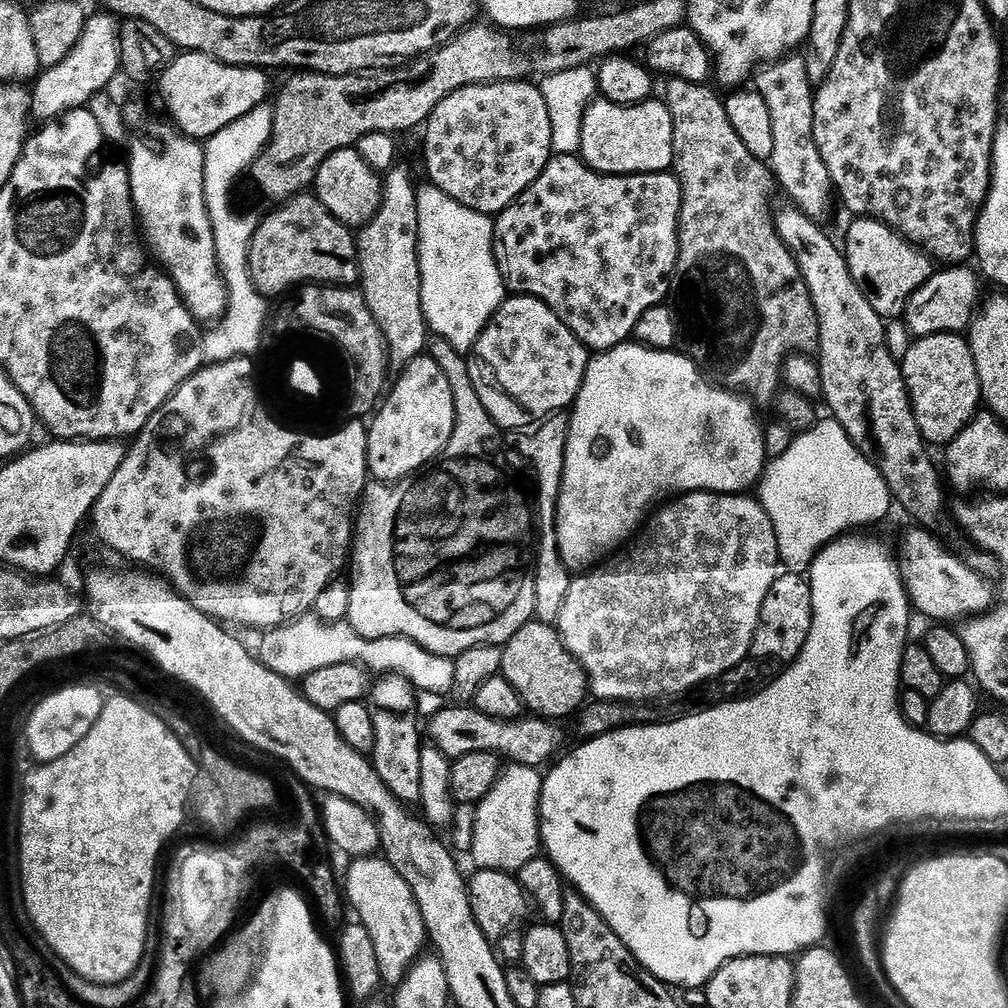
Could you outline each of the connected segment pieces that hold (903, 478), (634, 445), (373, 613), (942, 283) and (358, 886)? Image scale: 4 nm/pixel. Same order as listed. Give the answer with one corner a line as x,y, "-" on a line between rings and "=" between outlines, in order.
788,206
784,213
779,213
776,228
784,245
795,256
800,273
810,290
814,302
814,310
820,323
820,347
818,363
822,374
823,403
828,403
831,415
846,430
846,434
854,442
854,446
875,464
892,491
892,499
900,504
910,515
924,526
932,526
944,512
944,488
942,472
936,469
932,461
929,445
920,432
916,415
912,412
912,399
908,397
908,387
904,381
904,369
901,361
896,360
887,345
885,317
880,316
866,302
866,294
858,290
858,282
850,274
848,257
844,255
841,245
835,244
817,221
811,220
807,214
795,206
=
625,342
619,344
617,348
609,348
606,352
593,355
588,361
588,369
584,375
580,392
576,396
576,403
570,409
568,441
564,455
564,477
560,487
560,500
556,504
556,541
562,562
569,572
573,574
587,573
597,567
603,561
600,559
610,555
619,544
627,545
641,531
642,525
649,515
648,507
655,502
656,496
669,495
668,497
671,497
673,494
690,492
744,494
752,490
748,488
754,487
759,482
760,475
763,472
765,475
766,472
764,434
762,424
756,421
755,410
757,411
745,397
730,392
727,388
721,388
707,379
696,363
679,351
645,348
643,344
=
439,338
429,339
426,345
427,355
432,357
434,362
438,362
438,367
442,370
442,374
446,374
446,382
450,382
450,394
454,394
454,430
450,434
450,438
446,442
446,446
441,450
436,457
428,464
423,464
417,472
412,473
411,476
406,476
402,480
395,482
372,482
364,489
362,499
358,504
358,515
354,520
354,551
352,556
352,576
350,575
350,610
348,611
348,618
346,623
354,629
362,638
367,640
381,640
387,636
401,636
407,640
413,640
418,646
422,646
426,650
430,650
430,654
438,654
439,656
447,656
455,658
461,656
466,650
474,650
478,646
490,646
491,644
505,645
510,638
514,638
514,634
518,634
518,630
522,630
522,626
526,626
536,614
536,599
534,598
534,582
536,581
536,570
534,567
534,552
533,549
528,549
528,531
533,531
534,528
534,508
523,496
524,488
520,485
520,480
516,476
512,476
512,468
508,465
508,456
504,453
506,449
505,433
496,425
494,418
490,418
490,414
486,414
486,406
482,406
482,398
478,398
478,390
474,390
474,378
472,377
472,365
466,359
465,353
454,350
454,346
450,346
450,342
=
948,266
943,270
933,271
928,281
909,298
906,323
913,337
937,336
943,332
967,333
972,326
972,317
976,315
982,300
981,277
975,271
972,273
970,269
968,266
=
356,858
349,864
352,865
348,868
347,903
360,911
359,923
370,934
370,942
374,942
381,981
389,986
398,985
413,963
421,959
424,944
426,948
424,923
414,894
410,886
406,886
402,874
383,858

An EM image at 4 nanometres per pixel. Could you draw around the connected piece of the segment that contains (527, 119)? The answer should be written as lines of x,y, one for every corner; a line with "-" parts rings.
518,79
502,80
495,84
471,84
469,88
458,90
442,102
438,102
438,106
428,115
422,128
422,133
424,132
424,164
428,167
427,179
435,188
442,190
450,198
454,198
454,202
458,202
475,212
480,212
483,216
495,217
497,214
506,211
538,179
542,170
546,170
548,161
554,155
552,151
552,131
550,130
550,110
546,110
546,98
542,98
539,87
535,83
524,83
528,82

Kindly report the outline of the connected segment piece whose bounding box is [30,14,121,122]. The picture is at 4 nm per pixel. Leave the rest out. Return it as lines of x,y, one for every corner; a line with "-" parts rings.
111,14
99,15
89,15
82,38
78,38
78,46
74,46
74,50
70,50
70,54
58,62
58,66
43,69
31,85
30,112
40,122
51,122
65,112
87,106
94,97
107,89
104,87
115,78
116,72
118,76
121,71
117,17

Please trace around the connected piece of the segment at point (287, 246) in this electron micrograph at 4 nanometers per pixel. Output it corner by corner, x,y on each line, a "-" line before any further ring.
301,194
276,209
257,223
248,251
252,281
264,297
273,298
297,286
352,286
359,281
356,236
347,224
329,214
321,200
312,194

